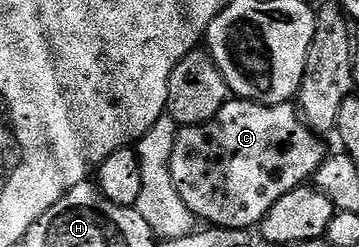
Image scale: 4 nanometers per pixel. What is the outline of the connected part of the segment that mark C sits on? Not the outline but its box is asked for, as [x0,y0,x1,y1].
[172,98,328,230]

